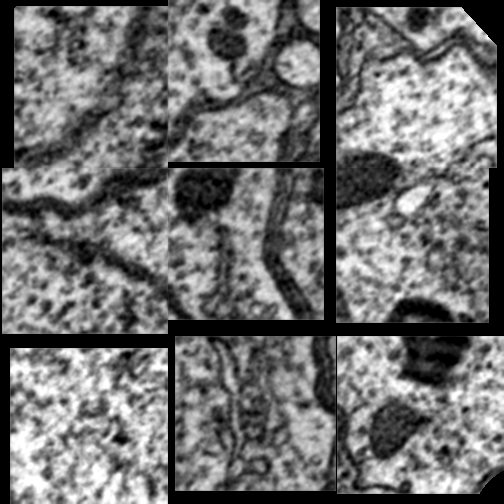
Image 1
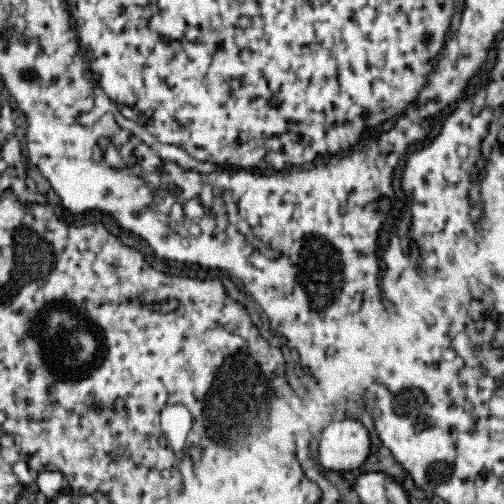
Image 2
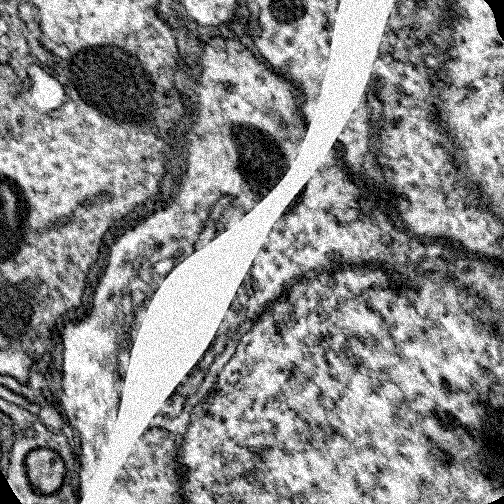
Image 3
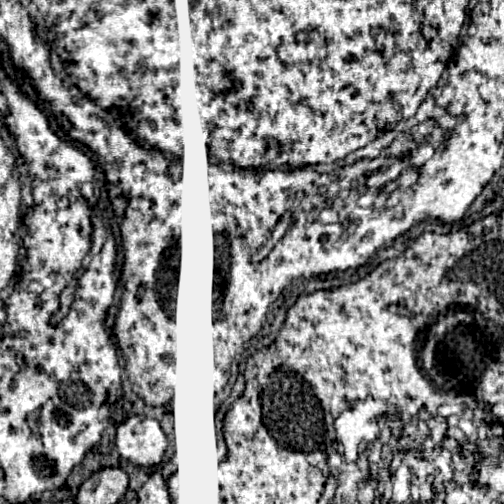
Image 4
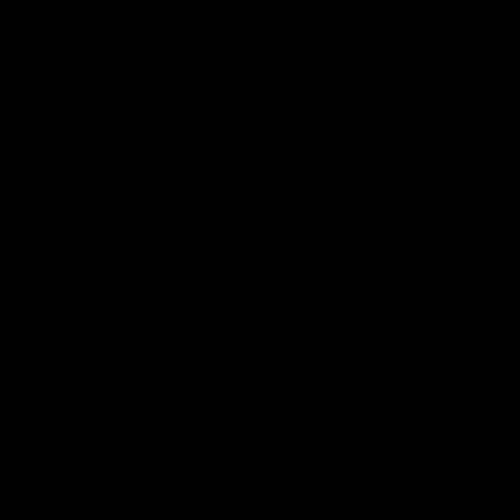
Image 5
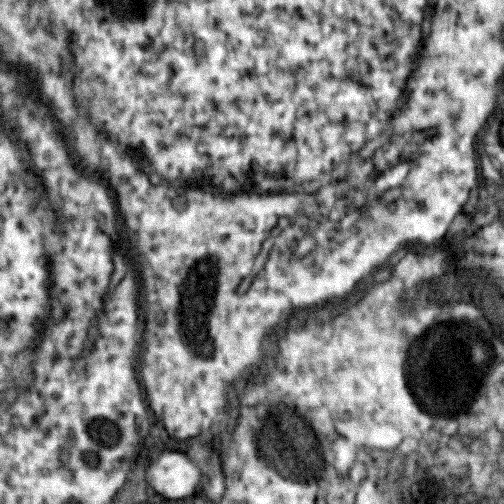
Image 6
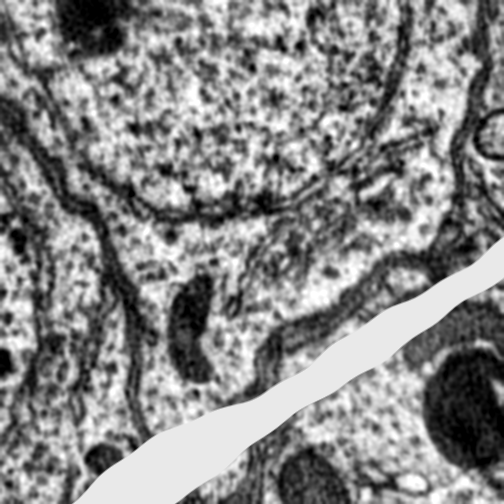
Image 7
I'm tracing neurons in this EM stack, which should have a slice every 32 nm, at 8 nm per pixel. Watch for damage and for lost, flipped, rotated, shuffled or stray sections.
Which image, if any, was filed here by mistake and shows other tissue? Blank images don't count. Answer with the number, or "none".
none

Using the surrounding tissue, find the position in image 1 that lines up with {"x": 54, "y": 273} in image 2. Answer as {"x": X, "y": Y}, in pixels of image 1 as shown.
{"x": 392, "y": 397}

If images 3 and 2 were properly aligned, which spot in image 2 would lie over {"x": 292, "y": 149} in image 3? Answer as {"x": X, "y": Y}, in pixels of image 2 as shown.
{"x": 352, "y": 270}

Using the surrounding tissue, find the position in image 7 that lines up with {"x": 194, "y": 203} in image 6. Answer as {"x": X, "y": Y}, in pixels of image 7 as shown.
{"x": 183, "y": 235}

